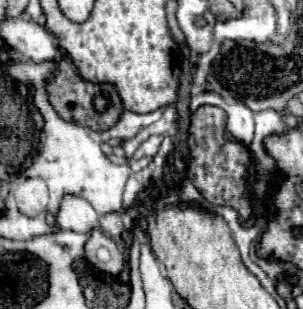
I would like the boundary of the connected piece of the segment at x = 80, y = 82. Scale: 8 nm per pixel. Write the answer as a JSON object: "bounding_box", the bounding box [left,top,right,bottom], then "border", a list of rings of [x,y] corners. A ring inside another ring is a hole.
{"bounding_box":[46,54,124,132],"border":[[[68,54],[62,56],[62,60],[60,60],[60,64],[56,66],[52,78],[48,78],[46,90],[48,90],[48,98],[50,98],[52,106],[54,106],[54,110],[56,110],[66,122],[76,122],[76,124],[80,124],[80,126],[90,126],[90,128],[96,130],[96,132],[102,132],[102,130],[112,128],[112,126],[118,122],[118,118],[120,118],[122,110],[124,110],[124,108],[122,108],[122,102],[120,102],[120,96],[116,94],[116,90],[114,90],[110,84],[98,84],[98,82],[88,82],[88,80],[84,80],[84,78],[78,74],[78,70],[74,70],[74,62],[72,62],[72,58],[70,58]],[[100,90],[110,96],[110,108],[108,108],[106,112],[102,112],[102,114],[98,114],[98,112],[94,110],[94,106],[92,106],[92,98],[94,98]]]}

